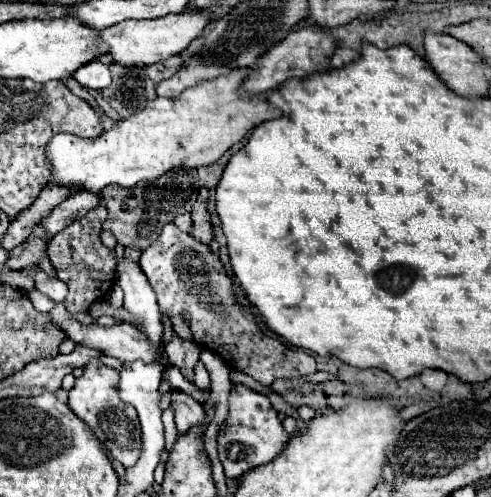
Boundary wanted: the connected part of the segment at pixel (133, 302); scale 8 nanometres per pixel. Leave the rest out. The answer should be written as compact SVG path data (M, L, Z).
M122 260L116 268L116 282L124 290L124 308L138 320L138 328L146 332L146 338L158 348L162 338L160 310L156 304L156 294L150 288L146 276L136 262Z

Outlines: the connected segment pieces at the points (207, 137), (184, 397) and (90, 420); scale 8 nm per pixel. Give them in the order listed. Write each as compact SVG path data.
M244 68L230 70L224 76L186 88L176 98L154 98L144 110L92 140L66 132L56 134L46 144L46 160L52 164L52 180L56 180L58 186L98 194L108 184L130 188L144 180L156 180L166 170L178 166L198 168L214 164L254 126L280 116L280 110L268 106L264 96L258 102L242 102L242 98L238 98L238 82L242 82L242 74L246 74Z
M176 390L172 394L172 408L174 408L174 414L176 414L178 434L186 434L192 428L202 430L202 422L204 422L204 416L206 416L204 406L200 402L196 402L192 396Z
M92 358L84 366L84 374L76 378L74 388L70 390L68 406L72 412L92 426L98 440L104 444L104 448L112 454L114 460L118 460L122 466L132 466L134 460L138 460L140 454L140 426L134 406L120 400L118 394L118 372L114 368L108 368L100 362L100 358Z

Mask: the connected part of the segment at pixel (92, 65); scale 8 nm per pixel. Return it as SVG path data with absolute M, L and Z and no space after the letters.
M98 60L84 64L82 68L76 70L74 76L82 86L94 88L94 90L104 90L106 86L112 84L112 74L110 74L108 66L104 62L98 62Z

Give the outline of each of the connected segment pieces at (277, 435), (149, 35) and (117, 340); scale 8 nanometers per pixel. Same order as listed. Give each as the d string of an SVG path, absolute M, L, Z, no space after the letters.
M236 384L228 398L228 420L224 430L218 434L218 458L228 478L240 478L246 470L274 460L286 446L290 434L284 432L276 410L270 406L268 396L252 392L250 388Z
M180 12L154 20L124 20L100 30L100 38L108 44L112 62L120 66L150 66L186 50L186 46L202 34L208 24L208 12Z
M60 302L60 304L54 304L54 308L50 310L50 318L52 318L52 324L56 324L72 342L76 344L84 344L88 348L94 348L98 350L100 354L104 356L112 356L112 358L118 358L122 362L130 362L130 360L150 360L154 358L154 350L150 350L150 342L146 342L146 338L142 338L142 334L138 334L138 330L130 324L114 324L114 326L100 326L98 322L86 326L86 324L80 324L78 320L74 320L74 316L66 310L66 306Z

